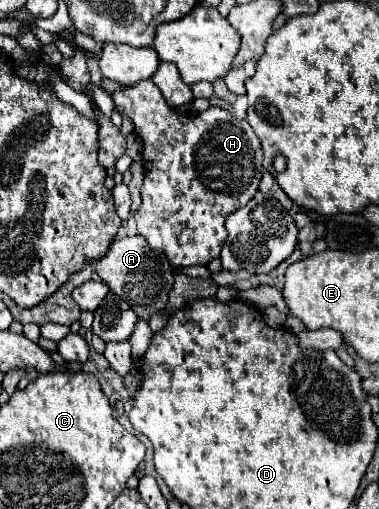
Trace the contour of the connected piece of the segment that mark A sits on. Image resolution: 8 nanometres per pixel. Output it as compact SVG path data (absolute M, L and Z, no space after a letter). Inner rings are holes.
M117 237L107 255L95 261L95 271L107 285L111 285L115 295L131 305L139 319L149 321L153 313L161 313L167 307L167 297L173 287L173 267L165 253L159 253L147 245L145 237Z

